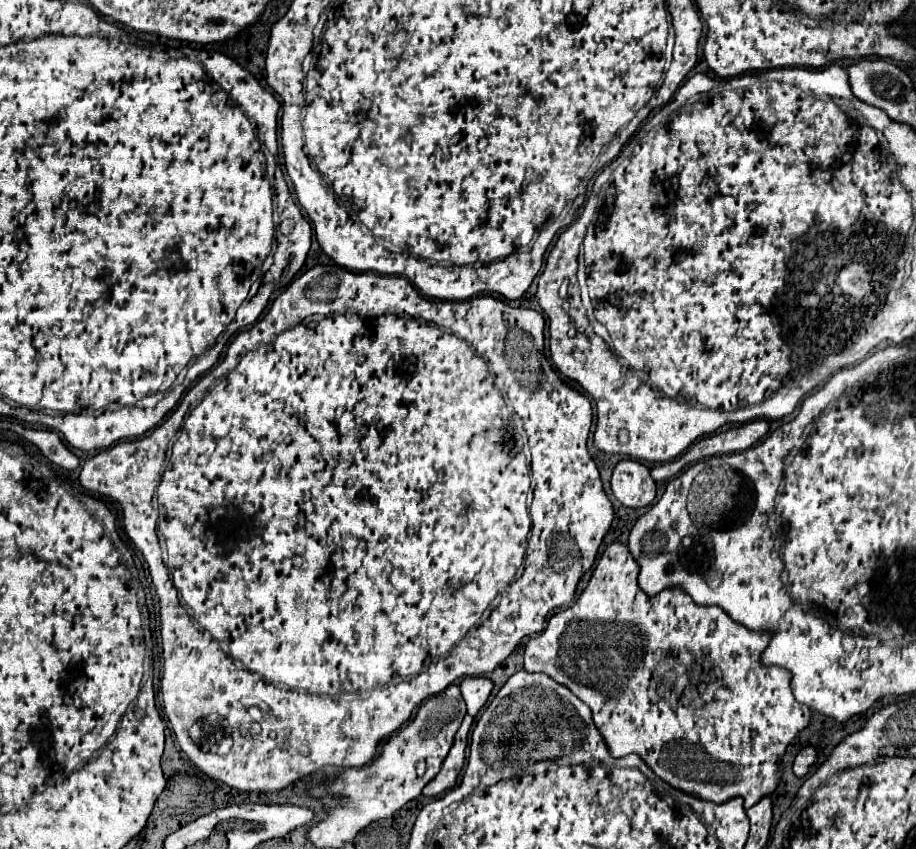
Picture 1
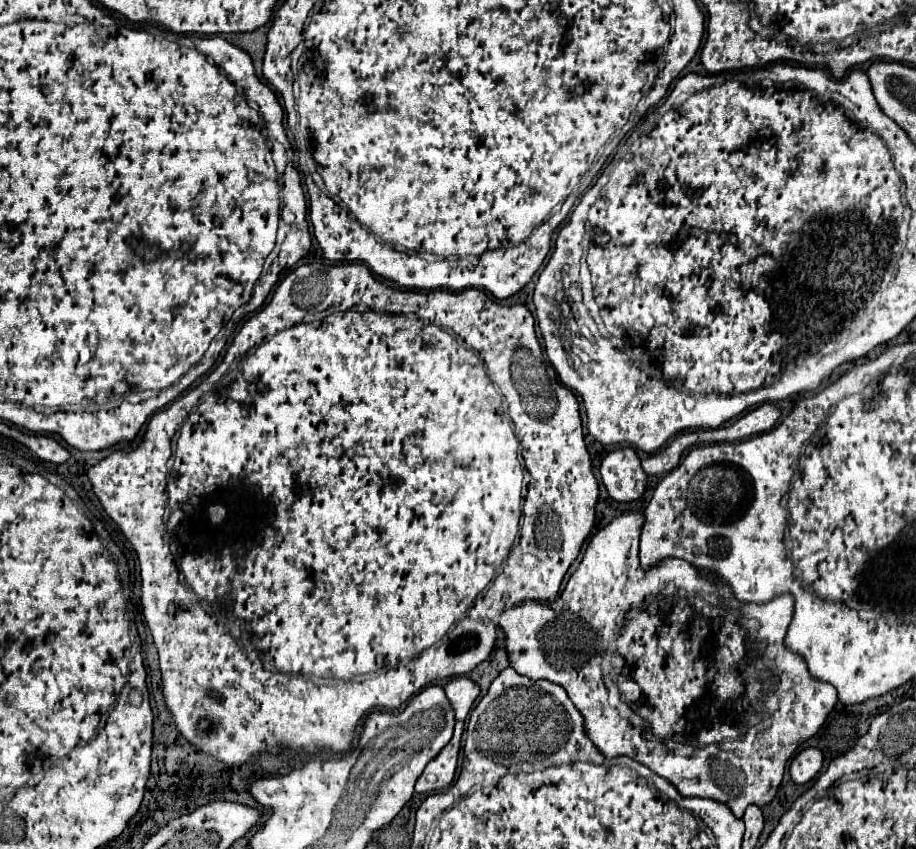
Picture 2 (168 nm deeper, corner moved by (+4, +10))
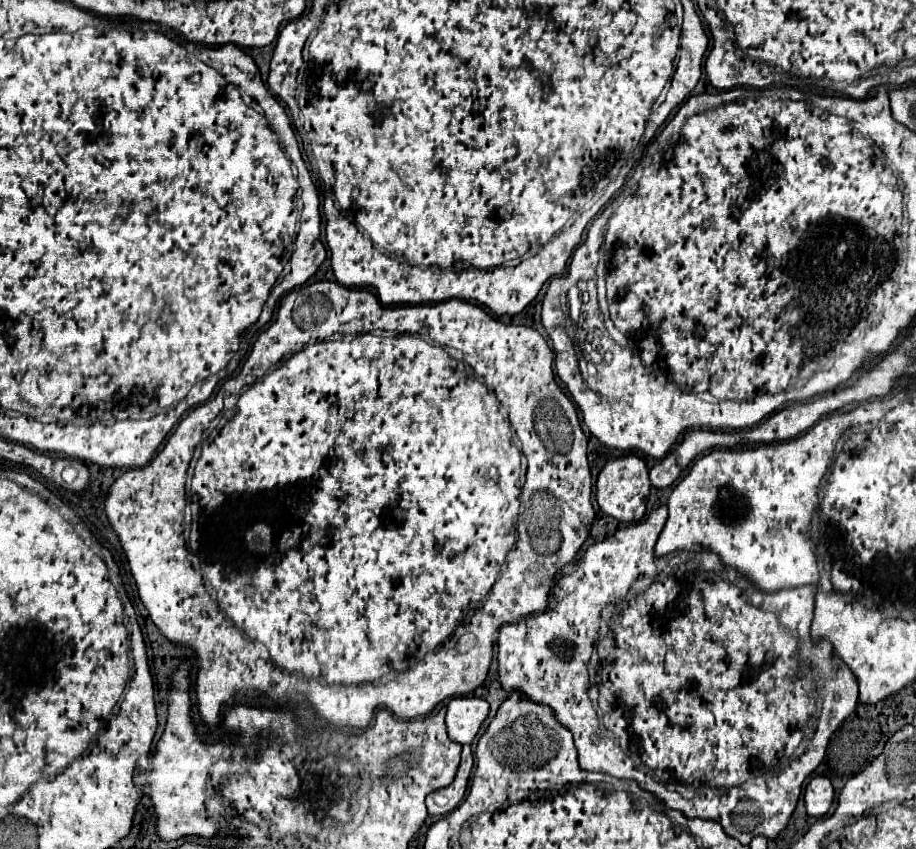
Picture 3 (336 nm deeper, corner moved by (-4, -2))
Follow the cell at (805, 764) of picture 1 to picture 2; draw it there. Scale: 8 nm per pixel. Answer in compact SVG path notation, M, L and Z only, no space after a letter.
M808 747L804 751L800 751L794 759L792 759L792 765L790 765L790 775L792 775L792 781L796 785L806 785L808 781L812 781L820 769L822 769L822 751L820 749L814 749L814 747Z

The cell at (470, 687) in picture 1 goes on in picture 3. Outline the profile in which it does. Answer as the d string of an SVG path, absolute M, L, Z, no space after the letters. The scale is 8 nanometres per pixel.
M454 697L448 703L448 713L446 713L446 725L448 725L450 739L460 745L472 743L480 725L488 717L488 711L490 707L484 699Z

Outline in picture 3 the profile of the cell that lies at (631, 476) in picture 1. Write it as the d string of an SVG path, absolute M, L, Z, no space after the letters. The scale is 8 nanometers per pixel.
M636 455L608 461L596 481L596 501L600 509L618 521L640 521L646 513L648 493L650 493L648 469L646 469L646 463Z

